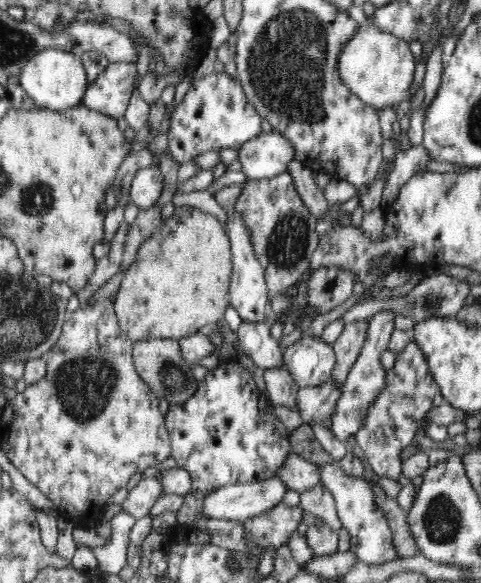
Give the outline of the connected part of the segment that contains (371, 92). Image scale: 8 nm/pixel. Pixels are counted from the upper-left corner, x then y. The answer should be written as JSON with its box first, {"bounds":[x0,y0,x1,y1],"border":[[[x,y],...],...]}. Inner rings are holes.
{"bounds":[337,22,415,110],"border":[[[373,22],[359,24],[357,34],[345,44],[341,59],[337,62],[341,81],[361,101],[379,110],[391,106],[397,109],[399,102],[409,100],[411,86],[415,84],[415,56],[409,51],[409,41],[382,32]]]}

